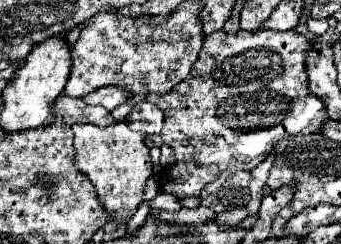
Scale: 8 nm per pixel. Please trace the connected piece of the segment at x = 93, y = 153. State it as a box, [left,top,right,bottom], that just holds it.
[72,121,152,223]

